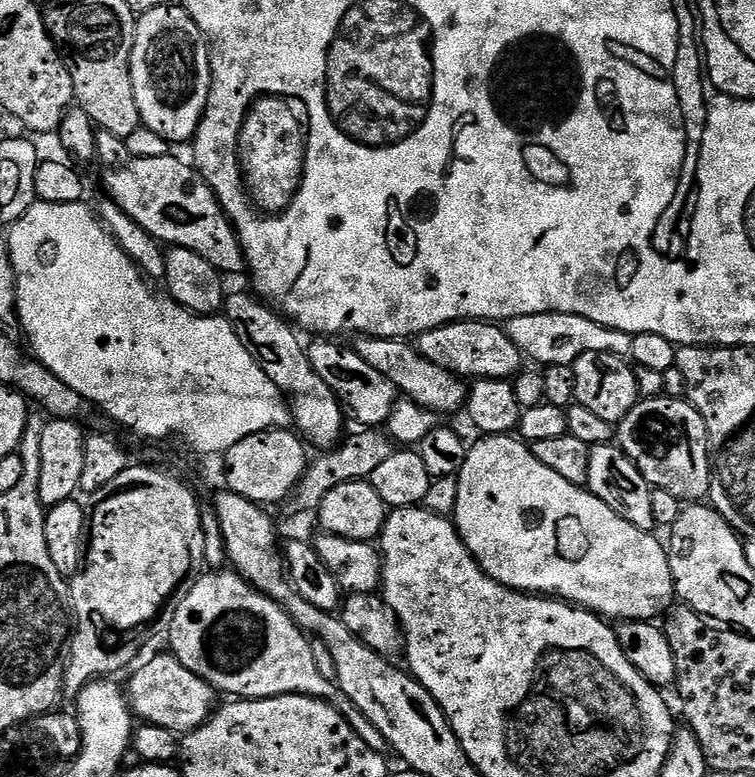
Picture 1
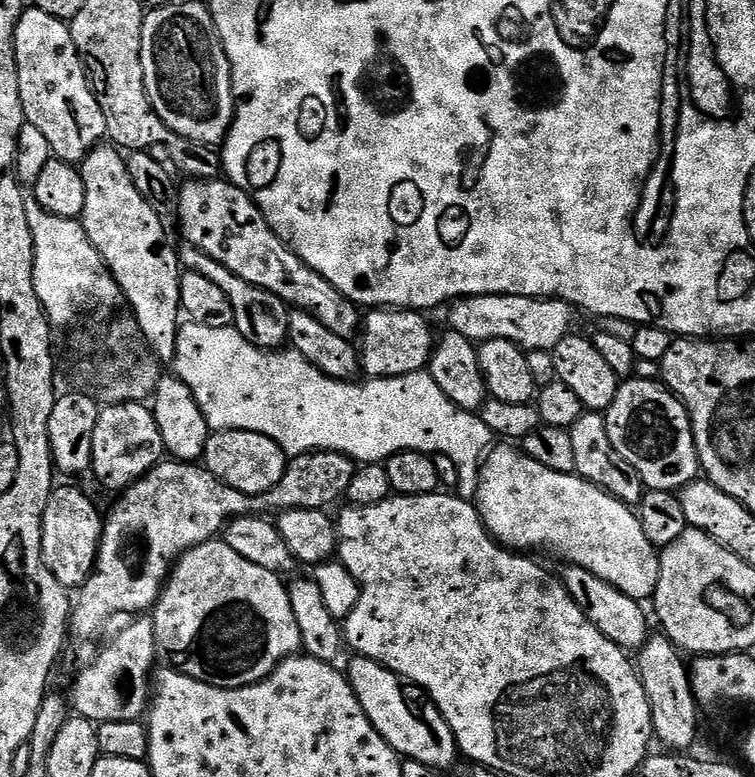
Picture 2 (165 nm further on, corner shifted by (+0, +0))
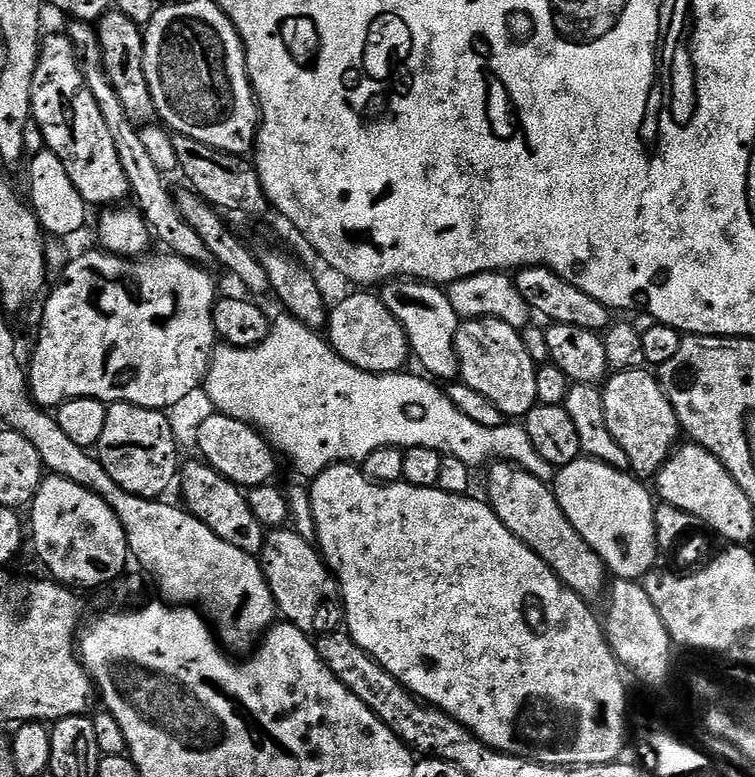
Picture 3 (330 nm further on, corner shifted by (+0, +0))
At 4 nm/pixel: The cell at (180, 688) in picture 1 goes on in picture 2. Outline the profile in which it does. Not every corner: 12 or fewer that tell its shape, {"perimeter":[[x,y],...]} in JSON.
{"perimeter":[[140,614],[72,684],[75,715],[140,720],[157,667]]}

